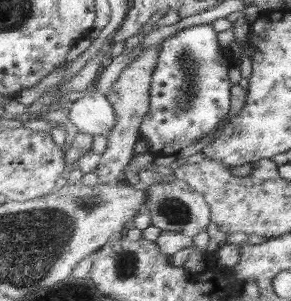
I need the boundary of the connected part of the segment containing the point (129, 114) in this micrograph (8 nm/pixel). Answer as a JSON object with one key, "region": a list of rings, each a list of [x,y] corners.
{"region":[[[161,44],[152,45],[141,51],[120,73],[118,79],[113,83],[107,92],[107,98],[112,101],[117,112],[117,125],[108,137],[107,150],[102,153],[102,161],[96,171],[99,182],[103,184],[117,184],[123,179],[123,172],[131,158],[136,155],[135,144],[139,142],[141,122],[150,109],[150,90],[155,66],[159,62]]]}

